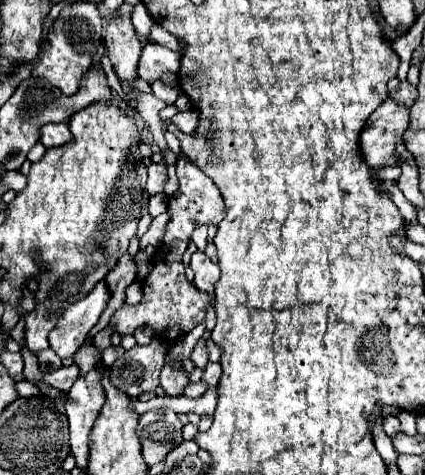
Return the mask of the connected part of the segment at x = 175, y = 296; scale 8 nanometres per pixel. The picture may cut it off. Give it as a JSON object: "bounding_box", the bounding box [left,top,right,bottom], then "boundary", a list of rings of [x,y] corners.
{"bounding_box":[109,153,225,343],"boundary":[[[183,153],[177,155],[175,171],[177,171],[179,189],[169,197],[169,203],[167,203],[169,223],[167,223],[163,243],[159,247],[157,261],[155,261],[151,273],[143,281],[143,299],[137,305],[123,303],[123,307],[113,313],[113,317],[109,321],[109,327],[113,327],[113,333],[127,335],[127,333],[135,333],[135,329],[139,329],[139,327],[151,327],[157,335],[161,335],[163,341],[171,343],[171,341],[185,337],[199,323],[203,323],[207,307],[215,305],[215,299],[211,295],[197,291],[195,285],[191,281],[187,281],[181,257],[187,249],[187,243],[189,243],[195,227],[219,225],[223,221],[225,201],[223,201],[219,187],[199,167],[195,167]]]}

